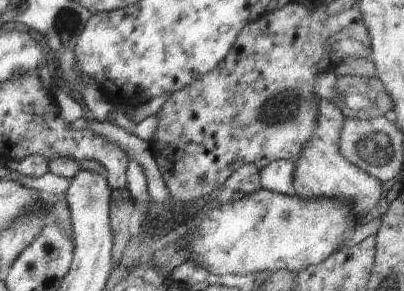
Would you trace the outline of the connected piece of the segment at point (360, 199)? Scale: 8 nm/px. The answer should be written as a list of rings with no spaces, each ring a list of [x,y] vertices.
[[[321,98],[318,103],[320,117],[317,118],[315,133],[309,138],[302,154],[297,160],[293,187],[300,196],[329,196],[332,198],[347,198],[356,203],[356,219],[361,222],[367,220],[375,211],[377,200],[380,198],[380,183],[370,178],[364,171],[353,167],[348,160],[340,154],[339,135],[340,127],[344,123],[344,114],[340,108],[329,99]]]

